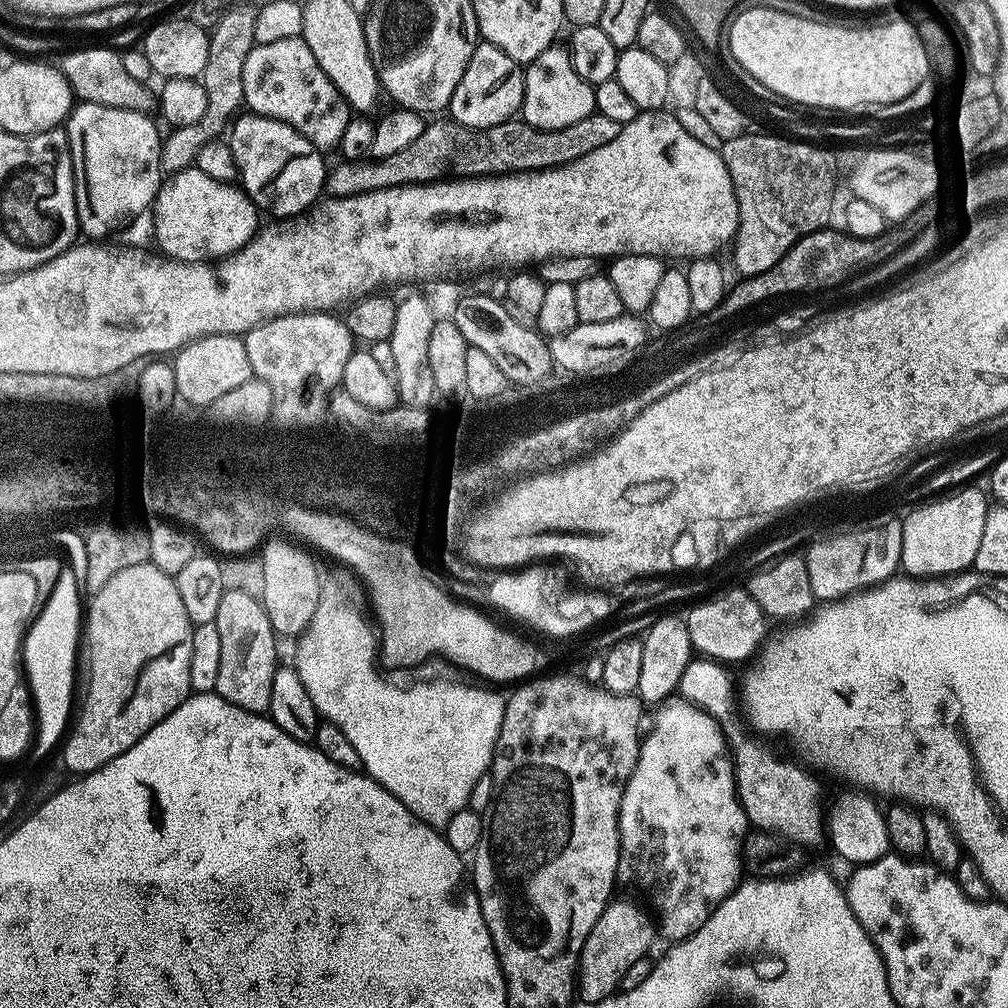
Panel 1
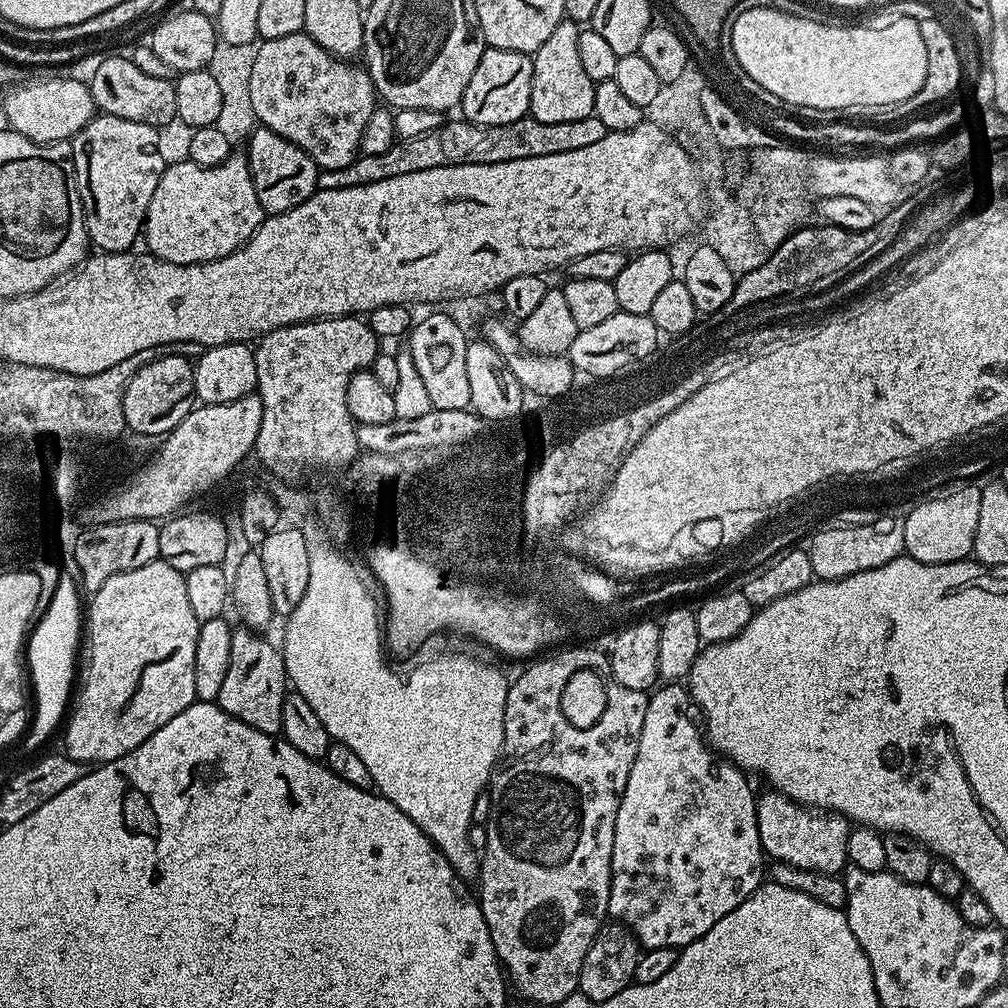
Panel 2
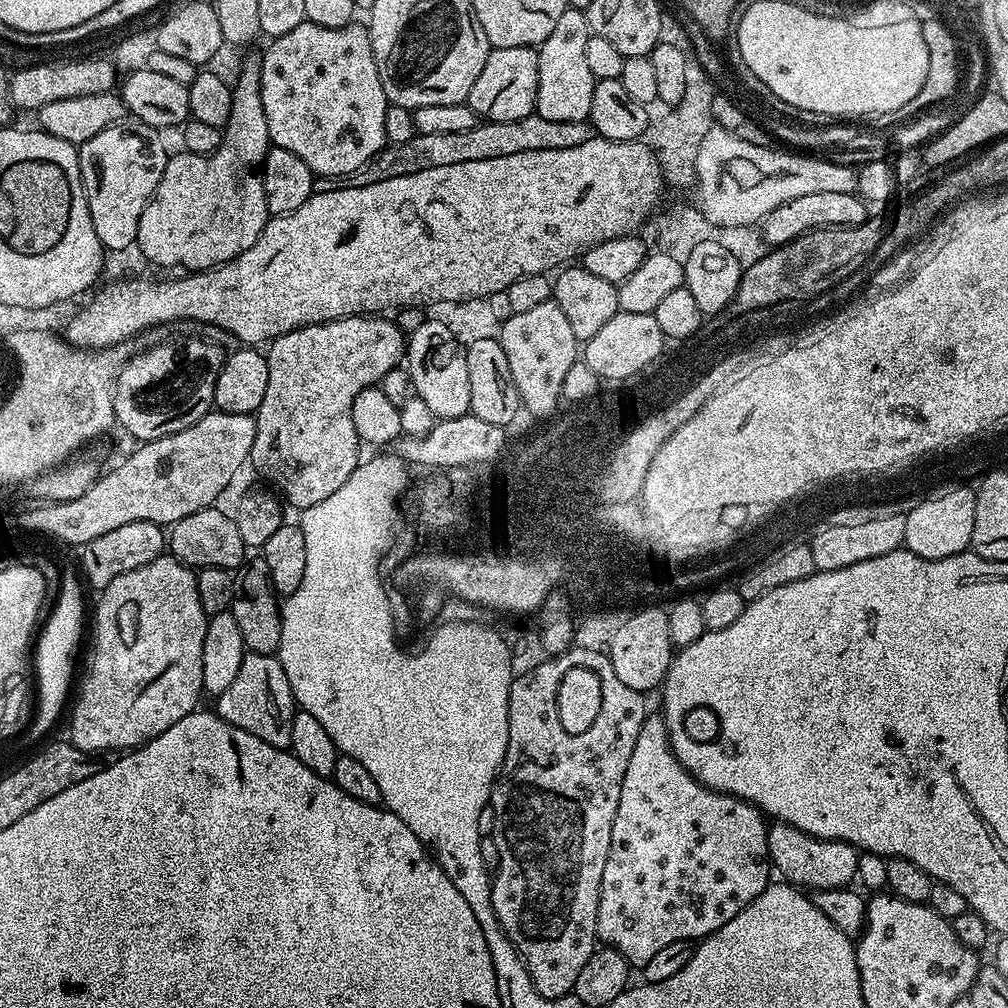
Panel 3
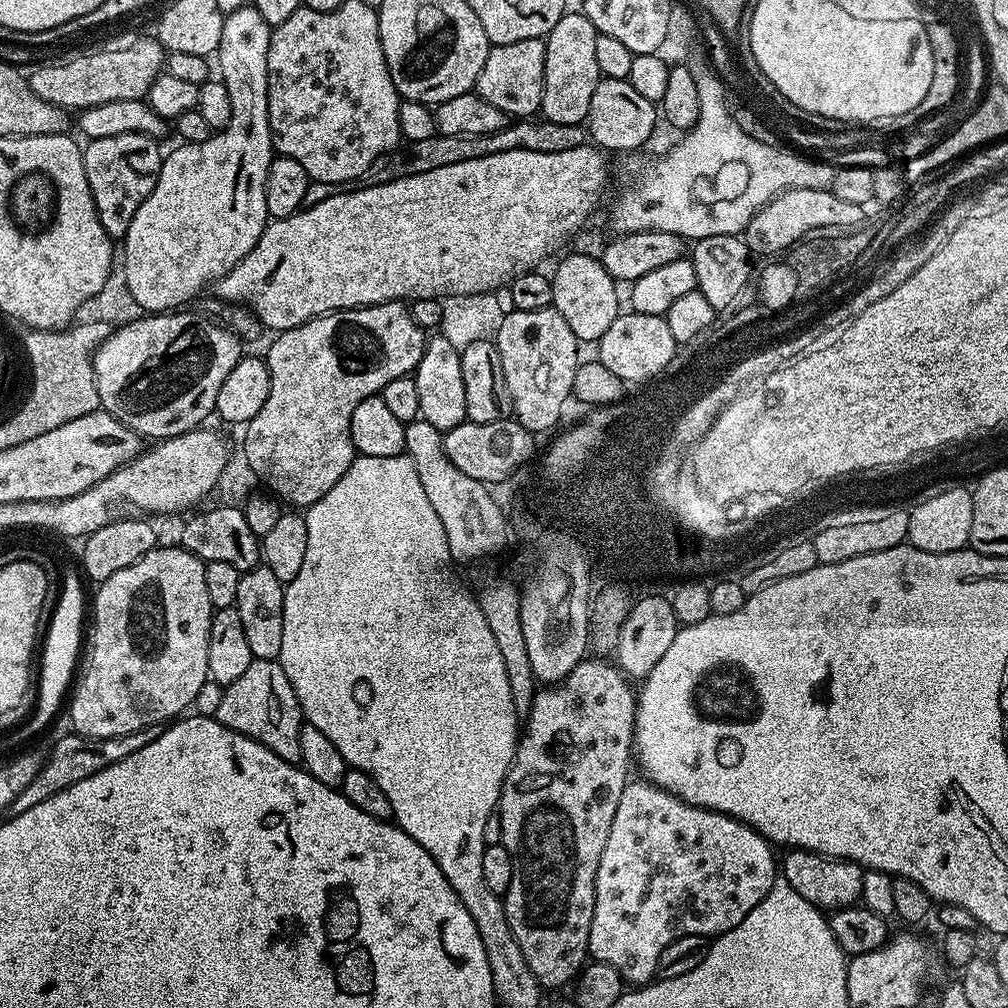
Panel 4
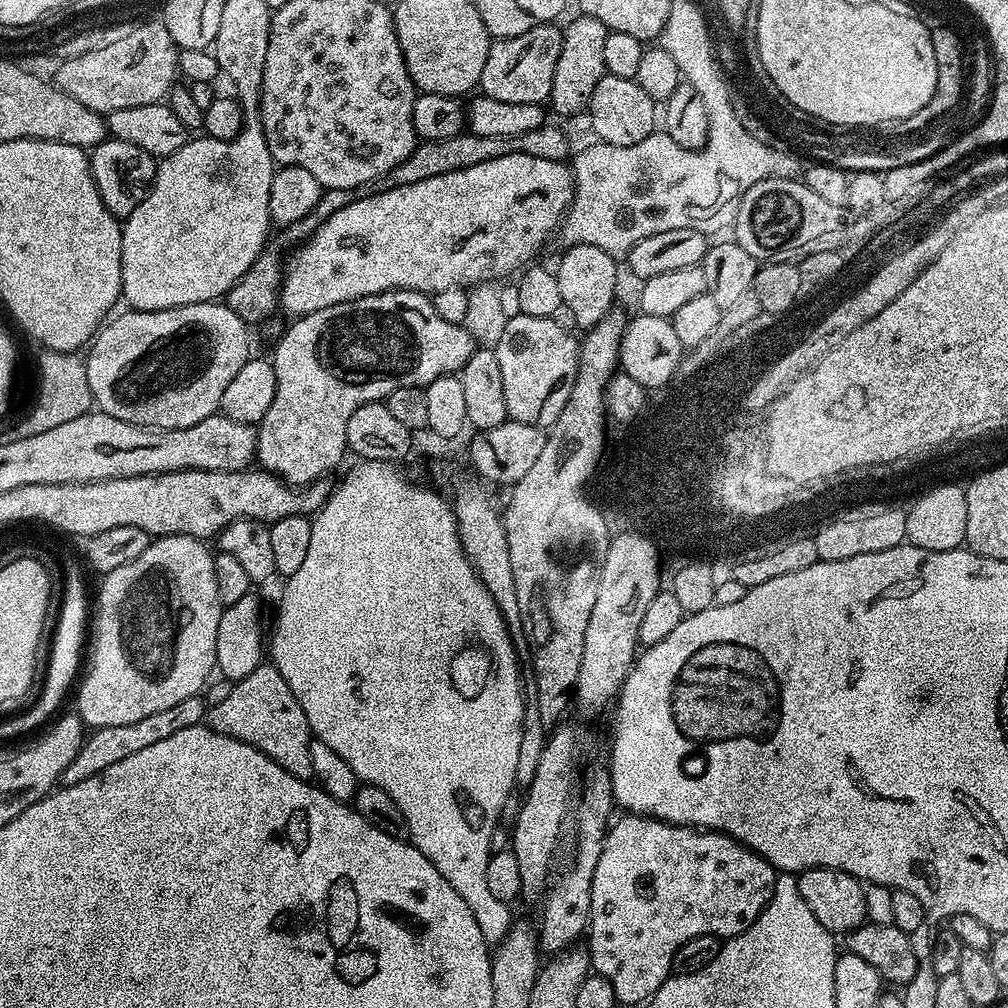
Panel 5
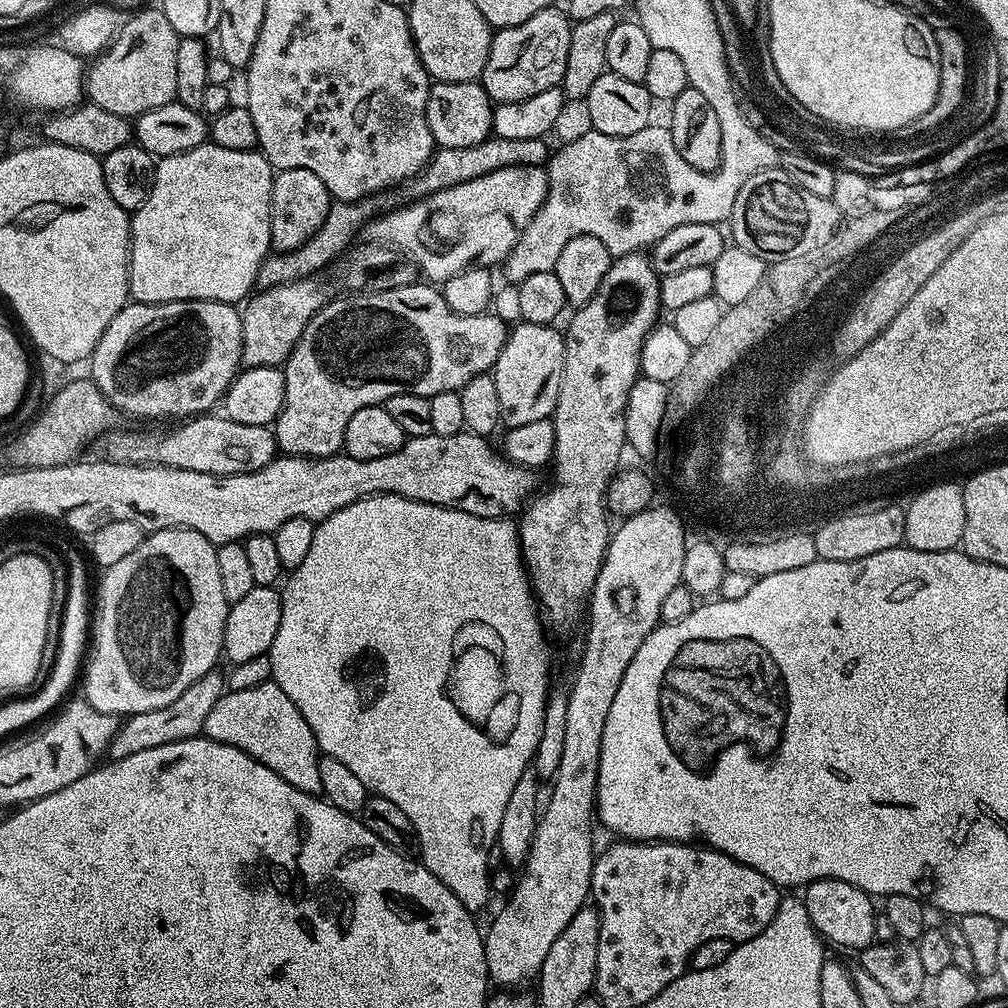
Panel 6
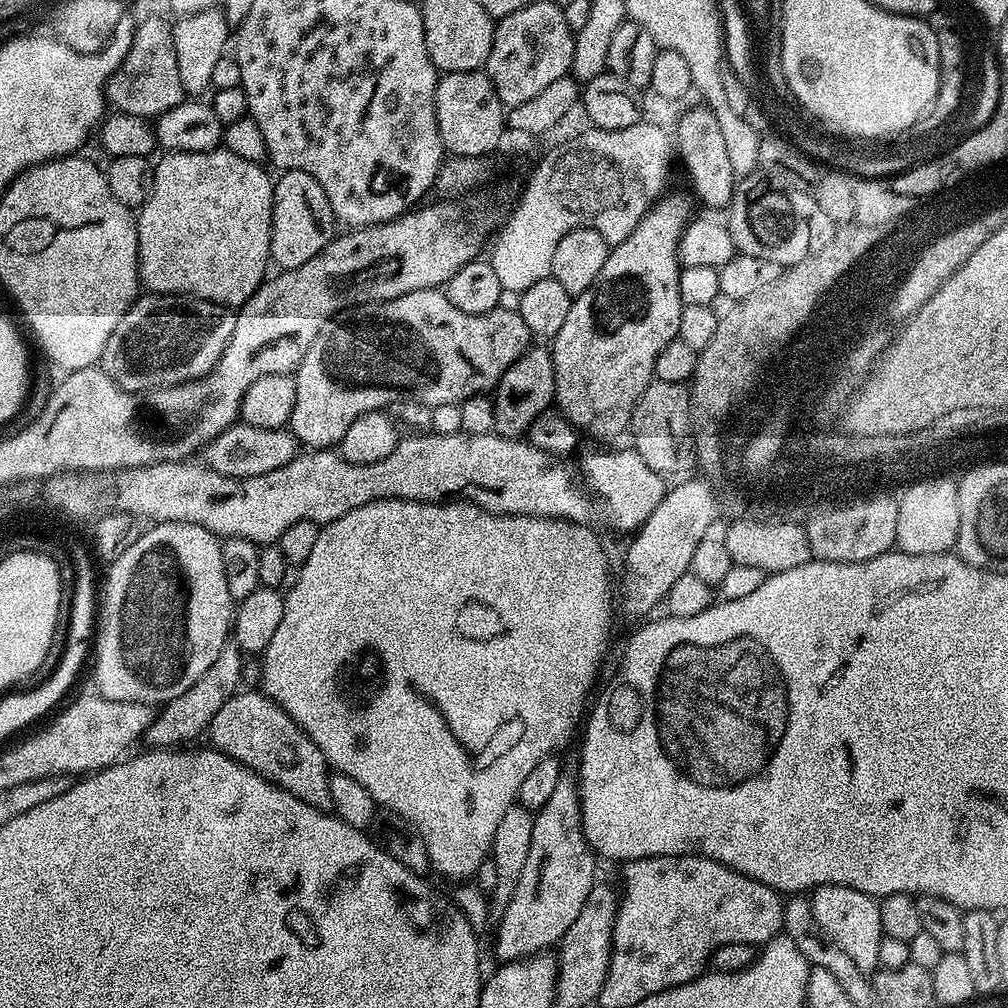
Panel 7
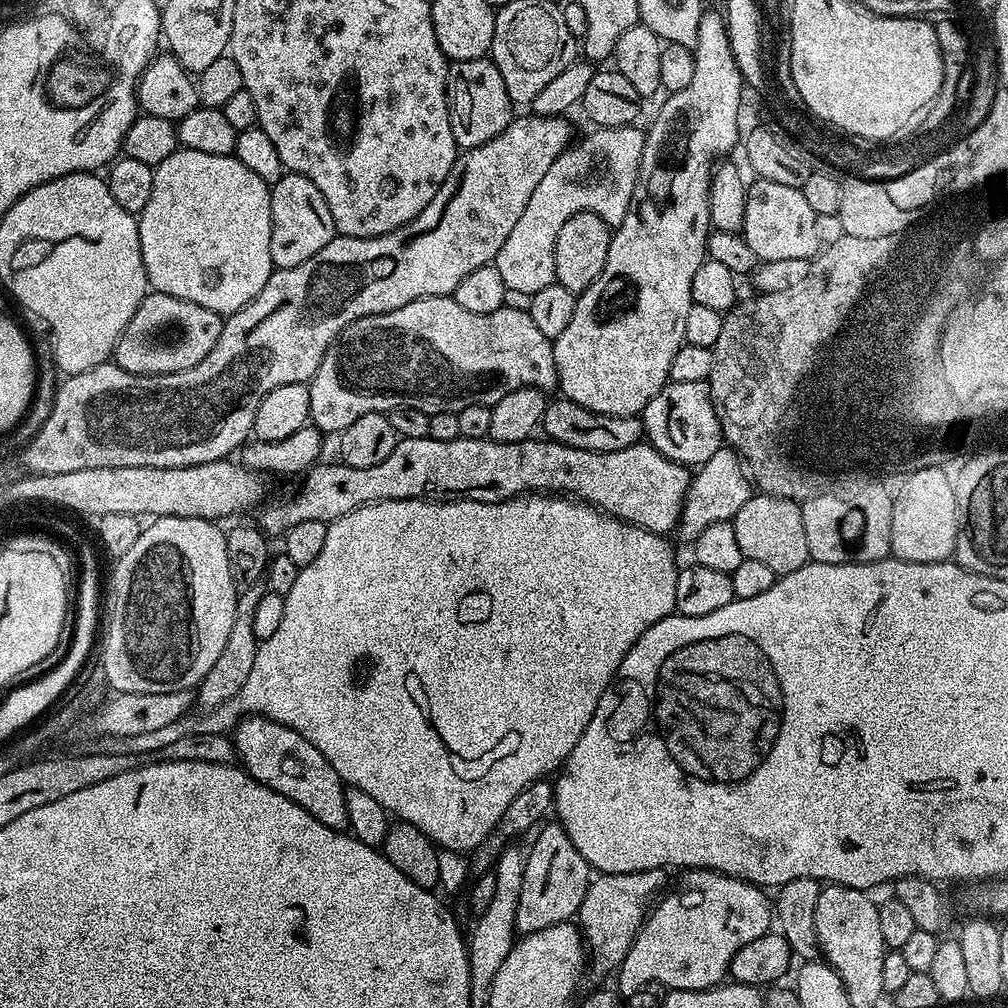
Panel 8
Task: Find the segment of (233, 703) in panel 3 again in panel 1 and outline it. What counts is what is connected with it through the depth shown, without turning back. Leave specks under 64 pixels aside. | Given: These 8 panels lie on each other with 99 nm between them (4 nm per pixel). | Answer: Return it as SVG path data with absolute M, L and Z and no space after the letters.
M243 589L225 592L216 615L222 655L218 665L216 695L226 698L234 706L247 712L267 713L270 690L274 687L274 674L278 667L276 643L278 637L266 618L264 605L255 595Z

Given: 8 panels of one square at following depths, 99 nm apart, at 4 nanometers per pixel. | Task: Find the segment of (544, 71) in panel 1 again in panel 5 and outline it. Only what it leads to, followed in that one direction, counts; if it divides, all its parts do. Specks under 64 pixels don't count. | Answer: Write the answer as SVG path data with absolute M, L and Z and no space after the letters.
M577 15L577 20L572 20L563 29L564 37L562 38L562 54L558 54L558 66L554 66L554 82L552 83L552 95L550 97L550 105L560 116L576 116L587 109L590 98L594 94L594 86L598 86L598 82L606 73L604 70L604 59L602 58L602 50L606 46L606 38L608 37L609 28L594 17L586 15Z

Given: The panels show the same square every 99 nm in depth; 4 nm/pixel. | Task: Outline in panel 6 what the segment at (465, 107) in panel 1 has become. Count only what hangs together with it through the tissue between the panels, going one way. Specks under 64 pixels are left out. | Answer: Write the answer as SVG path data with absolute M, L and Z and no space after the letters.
M543 8L538 10L538 14L534 14L534 18L518 22L518 26L497 28L493 31L490 54L479 79L479 83L484 85L486 94L493 102L522 102L561 83L566 54L570 48L572 24L568 16L561 9L559 12L558 8Z

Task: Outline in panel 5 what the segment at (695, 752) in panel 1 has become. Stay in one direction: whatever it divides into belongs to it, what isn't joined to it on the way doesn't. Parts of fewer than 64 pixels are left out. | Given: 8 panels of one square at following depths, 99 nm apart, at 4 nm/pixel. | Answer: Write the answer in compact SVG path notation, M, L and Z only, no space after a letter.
M635 814L621 817L609 827L598 866L594 866L586 947L591 971L610 982L617 1005L640 1006L673 975L674 954L690 938L727 938L745 932L770 902L778 872L766 858L724 832L683 828L680 824L665 824L662 820Z

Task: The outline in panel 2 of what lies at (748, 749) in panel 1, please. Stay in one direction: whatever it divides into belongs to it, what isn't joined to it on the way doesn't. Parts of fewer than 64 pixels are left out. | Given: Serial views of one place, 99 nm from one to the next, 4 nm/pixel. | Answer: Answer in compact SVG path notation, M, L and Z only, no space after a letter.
M761 791L756 801L758 838L764 847L765 857L782 864L798 866L802 870L818 870L831 876L843 873L848 864L850 821L845 816L837 816L835 812L813 810L797 804L781 792L767 791Z

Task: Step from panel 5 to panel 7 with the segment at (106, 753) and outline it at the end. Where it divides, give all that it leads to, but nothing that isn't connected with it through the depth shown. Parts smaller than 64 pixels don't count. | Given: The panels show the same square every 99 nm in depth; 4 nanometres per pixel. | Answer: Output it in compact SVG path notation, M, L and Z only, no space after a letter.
M236 643L224 644L222 650L218 650L218 658L214 658L210 670L206 670L206 674L202 674L202 678L198 678L198 682L194 682L190 690L178 694L178 698L169 700L153 715L144 734L143 743L152 750L172 750L177 746L188 746L199 741L196 739L207 733L214 714L218 714L218 710L222 710L222 706L226 706L226 702L230 702L230 698L241 691L240 679L244 676L243 659L245 660L245 657Z

